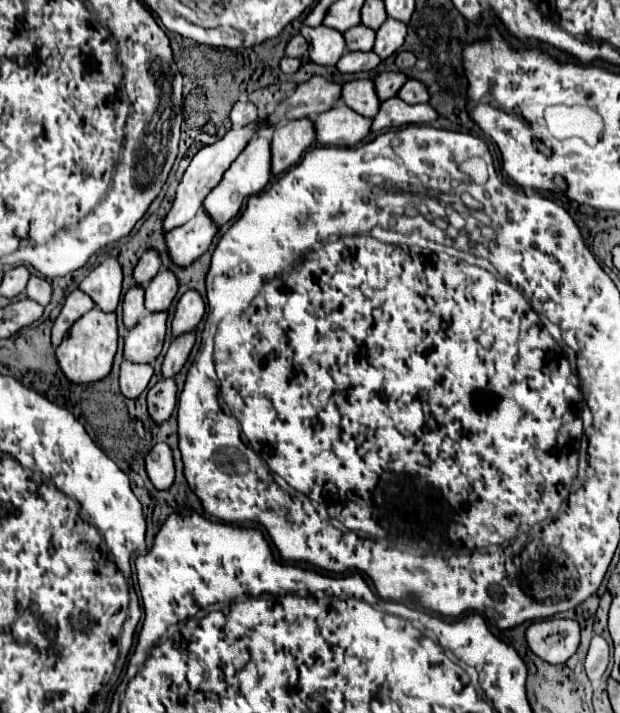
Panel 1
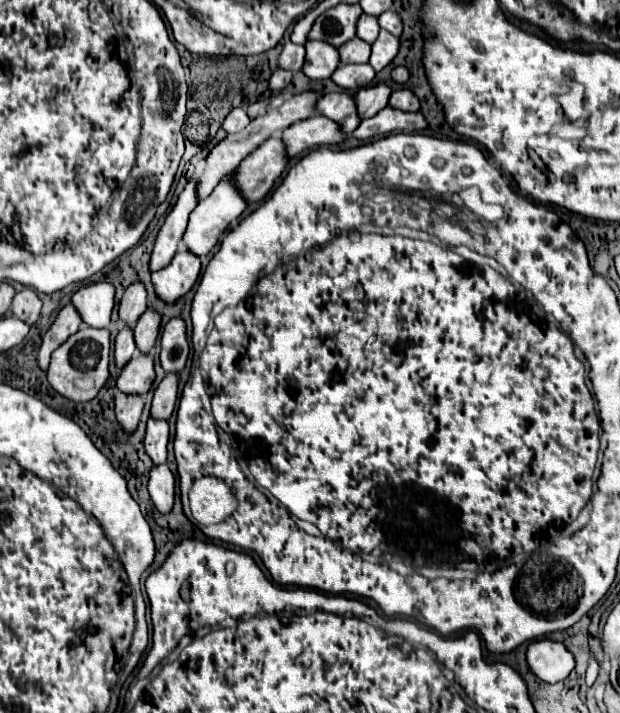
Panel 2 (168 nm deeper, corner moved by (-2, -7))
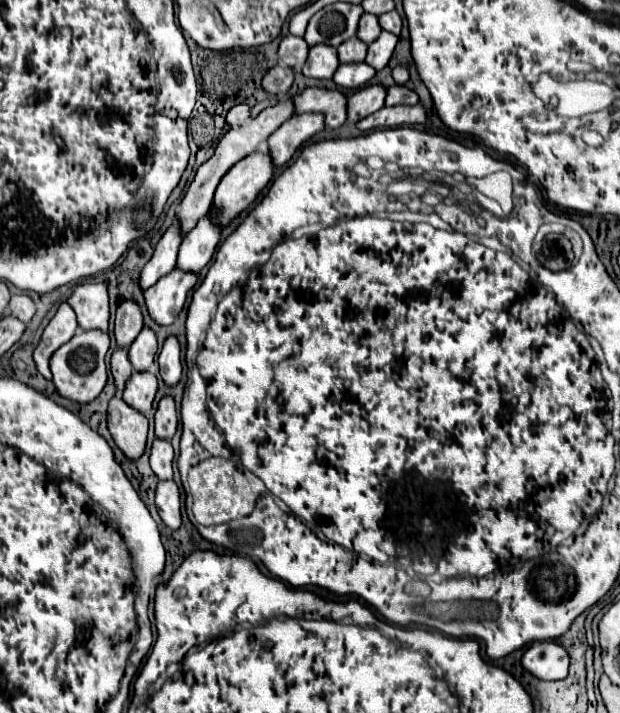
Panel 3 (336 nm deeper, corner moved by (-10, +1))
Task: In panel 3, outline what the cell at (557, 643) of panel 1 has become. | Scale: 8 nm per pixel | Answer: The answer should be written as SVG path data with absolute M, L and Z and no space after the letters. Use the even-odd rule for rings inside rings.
M534 642L522 656L522 668L540 680L564 680L568 652L554 642Z

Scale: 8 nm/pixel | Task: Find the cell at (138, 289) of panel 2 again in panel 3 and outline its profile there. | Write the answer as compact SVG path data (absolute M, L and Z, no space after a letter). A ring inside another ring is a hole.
M126 300L116 310L116 322L114 322L114 336L118 342L118 348L130 348L136 336L142 330L142 312L140 308Z

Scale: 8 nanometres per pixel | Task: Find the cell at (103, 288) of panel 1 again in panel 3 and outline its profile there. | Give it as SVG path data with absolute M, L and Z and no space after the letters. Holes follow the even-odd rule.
M80 284L68 298L82 330L108 330L108 288L106 284Z

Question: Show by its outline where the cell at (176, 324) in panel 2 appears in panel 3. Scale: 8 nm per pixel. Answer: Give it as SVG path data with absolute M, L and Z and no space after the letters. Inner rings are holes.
M170 336L164 342L164 348L158 356L158 364L160 364L160 376L164 380L164 384L174 386L180 382L182 376L182 362L180 362L180 344L174 336Z

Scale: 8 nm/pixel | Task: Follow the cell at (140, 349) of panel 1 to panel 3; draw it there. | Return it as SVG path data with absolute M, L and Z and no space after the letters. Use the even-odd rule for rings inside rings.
M142 372L142 374L132 374L132 380L128 382L128 388L124 388L124 402L142 412L142 414L148 414L150 408L152 408L152 400L154 400L154 394L156 394L156 376L150 374L150 372Z

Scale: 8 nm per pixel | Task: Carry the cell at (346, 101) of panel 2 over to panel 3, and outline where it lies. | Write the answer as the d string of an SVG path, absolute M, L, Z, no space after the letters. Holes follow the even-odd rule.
M306 88L294 96L294 114L304 112L322 114L326 128L340 128L346 122L346 96L338 90Z

